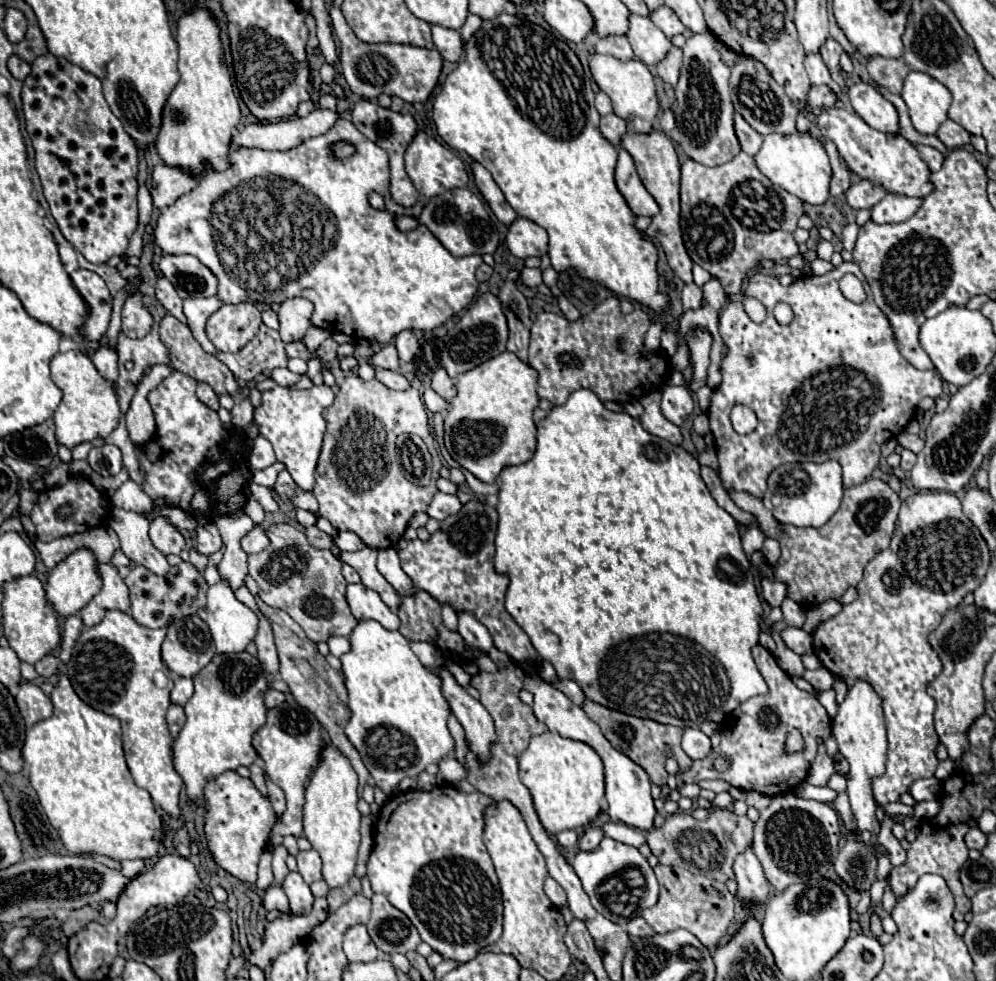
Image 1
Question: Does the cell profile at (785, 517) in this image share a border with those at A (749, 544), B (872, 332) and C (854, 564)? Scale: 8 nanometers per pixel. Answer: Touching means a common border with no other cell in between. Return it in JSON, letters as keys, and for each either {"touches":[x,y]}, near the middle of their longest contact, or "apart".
{"A":"apart","B":{"touches":[806,461]},"C":{"touches":[797,525]}}

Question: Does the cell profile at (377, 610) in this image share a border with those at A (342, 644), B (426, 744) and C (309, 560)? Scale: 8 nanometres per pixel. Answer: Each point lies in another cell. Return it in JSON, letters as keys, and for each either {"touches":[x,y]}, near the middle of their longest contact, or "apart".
{"A":"apart","B":{"touches":[379,623]},"C":{"touches":[348,604]}}

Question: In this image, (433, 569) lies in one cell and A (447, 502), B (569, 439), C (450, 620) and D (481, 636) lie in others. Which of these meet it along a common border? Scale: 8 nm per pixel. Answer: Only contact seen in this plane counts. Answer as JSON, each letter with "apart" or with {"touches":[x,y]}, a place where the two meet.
{"A":{"touches":[451,515]},"B":{"touches":[507,587]},"C":{"touches":[451,606]},"D":{"touches":[480,623]}}

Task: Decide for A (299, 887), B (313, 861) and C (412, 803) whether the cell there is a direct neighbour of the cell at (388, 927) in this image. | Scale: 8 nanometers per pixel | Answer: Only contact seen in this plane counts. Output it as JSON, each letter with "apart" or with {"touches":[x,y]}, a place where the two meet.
{"A":"apart","B":"apart","C":{"touches":[402,913]}}

